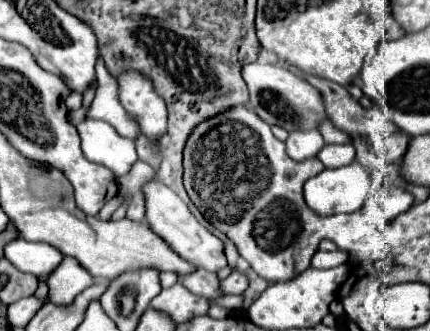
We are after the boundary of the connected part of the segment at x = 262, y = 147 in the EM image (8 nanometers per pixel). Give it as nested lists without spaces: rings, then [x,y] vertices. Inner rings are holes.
[[[247,107],[217,115],[205,133],[191,133],[183,153],[183,167],[183,183],[195,207],[237,245],[241,257],[269,283],[289,281],[309,269],[321,239],[329,239],[341,251],[351,253],[351,215],[365,215],[369,223],[389,223],[413,205],[409,191],[381,187],[355,213],[327,217],[313,213],[303,201],[303,183],[319,175],[325,165],[317,157],[303,163],[289,159],[285,143],[275,139],[269,125]]]

